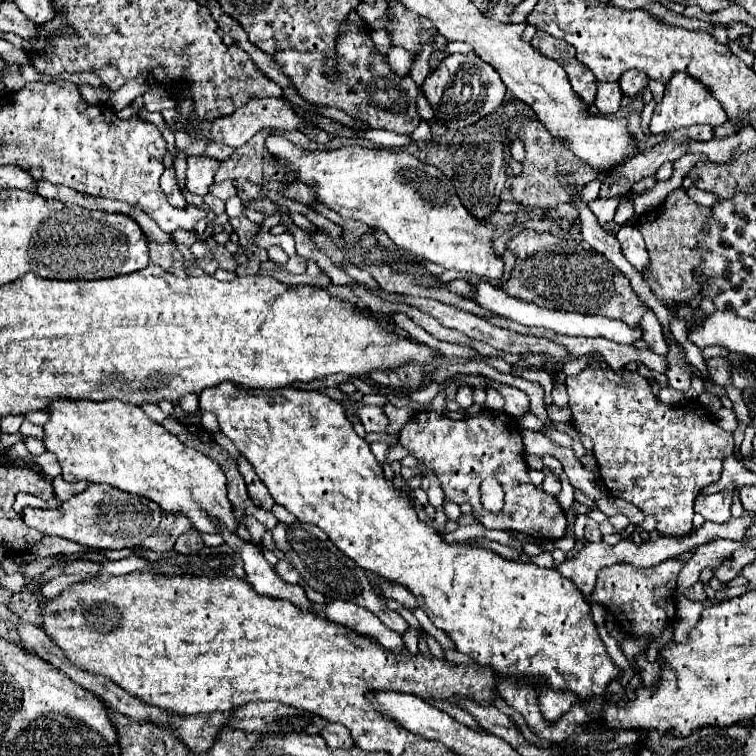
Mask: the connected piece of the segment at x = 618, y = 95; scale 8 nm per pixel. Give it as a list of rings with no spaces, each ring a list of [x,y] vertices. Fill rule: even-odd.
[[[599,82],[597,84],[595,106],[601,114],[605,114],[605,116],[615,114],[621,108],[621,98],[623,98],[623,92],[617,82]]]

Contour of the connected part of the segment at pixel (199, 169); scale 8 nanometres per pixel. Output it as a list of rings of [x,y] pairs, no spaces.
[[[191,156],[187,158],[187,190],[199,196],[205,196],[209,192],[209,186],[213,184],[213,176],[219,168],[219,162],[207,156]]]

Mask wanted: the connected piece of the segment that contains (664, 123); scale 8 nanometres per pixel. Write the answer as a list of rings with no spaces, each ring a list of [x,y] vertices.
[[[677,72],[671,78],[671,82],[665,86],[663,100],[655,106],[649,130],[651,134],[665,134],[665,132],[673,132],[677,128],[695,126],[695,124],[709,124],[717,128],[717,126],[723,126],[727,120],[729,116],[725,114],[723,106],[717,104],[717,100],[707,92],[707,88],[701,86],[701,82],[691,80],[691,76],[685,76],[683,72]]]

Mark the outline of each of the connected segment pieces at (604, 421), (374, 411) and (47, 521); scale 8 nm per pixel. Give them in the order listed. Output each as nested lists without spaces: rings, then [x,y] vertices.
[[[593,356],[587,368],[577,376],[567,376],[565,386],[577,428],[595,444],[593,454],[607,492],[637,506],[643,514],[653,514],[659,534],[685,536],[693,526],[695,496],[721,478],[723,456],[735,452],[733,434],[721,430],[701,404],[667,406],[651,392],[649,382],[639,372],[629,372],[625,368],[615,372],[605,360],[599,360],[599,356]]]
[[[361,406],[357,410],[357,416],[359,420],[363,420],[365,432],[385,432],[385,428],[389,426],[389,420],[381,406]]]
[[[89,484],[81,494],[71,496],[57,508],[23,508],[23,522],[29,528],[35,528],[45,536],[59,536],[73,540],[81,546],[101,550],[139,546],[147,536],[157,530],[161,516],[161,508],[151,500],[121,492],[107,484]]]

